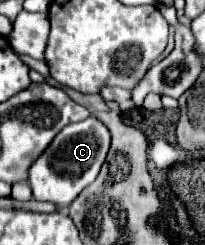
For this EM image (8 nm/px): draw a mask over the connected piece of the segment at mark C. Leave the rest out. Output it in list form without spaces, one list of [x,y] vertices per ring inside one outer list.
[[[88,117],[80,123],[66,125],[50,143],[50,147],[40,155],[28,169],[28,181],[38,201],[52,201],[58,205],[58,211],[66,211],[68,205],[86,189],[98,175],[106,153],[110,147],[108,129],[94,117]]]

